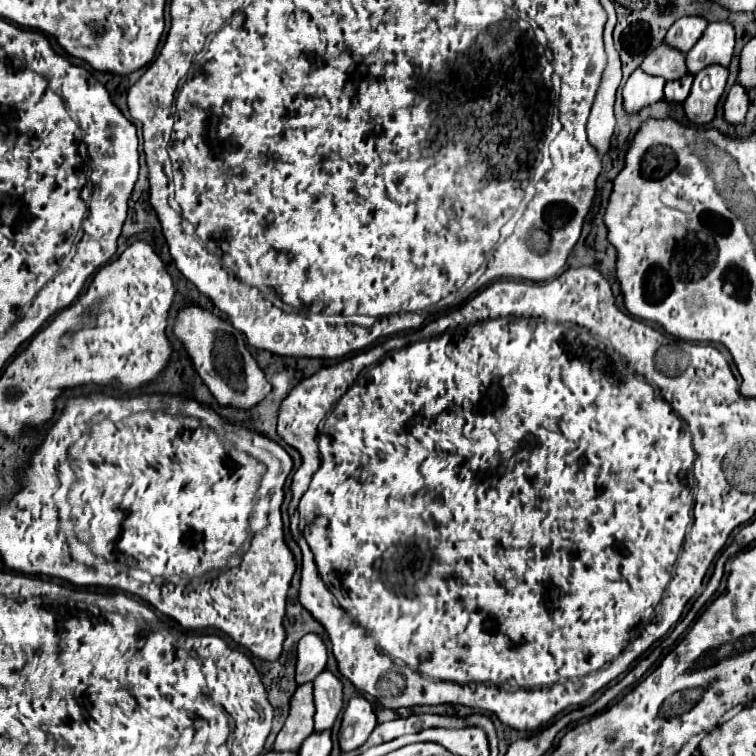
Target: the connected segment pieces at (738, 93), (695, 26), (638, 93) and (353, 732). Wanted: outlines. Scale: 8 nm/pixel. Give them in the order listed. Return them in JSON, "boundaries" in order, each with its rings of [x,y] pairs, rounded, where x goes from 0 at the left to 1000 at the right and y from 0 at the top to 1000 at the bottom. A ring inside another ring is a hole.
{"boundaries":[[[[971,111],[960,127],[960,135],[958,135],[958,156],[968,164],[976,164],[984,153],[987,153],[987,146],[989,146],[989,138],[992,138],[992,130],[989,130],[989,119],[981,114],[981,111]]],[[[905,21],[905,24],[897,24],[886,34],[886,40],[884,40],[884,45],[881,45],[878,53],[886,61],[894,61],[894,63],[910,69],[923,56],[923,50],[929,48],[934,32],[937,29],[929,21]]],[[[841,90],[823,119],[828,148],[844,148],[857,138],[870,135],[878,127],[878,108],[878,103],[860,101],[849,90]]],[[[479,921],[466,923],[455,939],[452,963],[447,968],[450,989],[458,995],[458,992],[471,992],[474,987],[479,987],[492,971],[492,966],[497,963],[497,958],[500,955],[497,955],[492,931]]]]}

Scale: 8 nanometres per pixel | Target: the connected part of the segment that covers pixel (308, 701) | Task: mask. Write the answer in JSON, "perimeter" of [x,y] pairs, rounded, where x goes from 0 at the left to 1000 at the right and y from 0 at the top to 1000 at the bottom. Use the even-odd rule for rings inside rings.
{"perimeter":[[[405,902],[394,907],[384,926],[384,944],[376,955],[376,963],[365,974],[362,992],[394,992],[402,976],[415,968],[415,905]]]}

